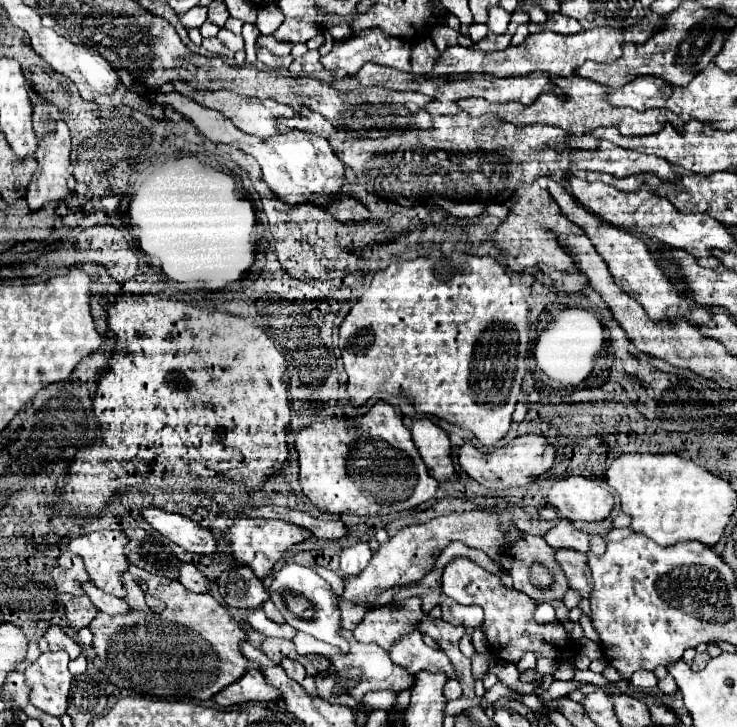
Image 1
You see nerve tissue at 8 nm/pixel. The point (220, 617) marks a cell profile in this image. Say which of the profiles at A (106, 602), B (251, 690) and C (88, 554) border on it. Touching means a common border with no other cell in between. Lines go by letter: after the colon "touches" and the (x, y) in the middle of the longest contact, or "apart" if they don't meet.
A: touches (119, 613)
B: touches (234, 681)
C: touches (124, 588)

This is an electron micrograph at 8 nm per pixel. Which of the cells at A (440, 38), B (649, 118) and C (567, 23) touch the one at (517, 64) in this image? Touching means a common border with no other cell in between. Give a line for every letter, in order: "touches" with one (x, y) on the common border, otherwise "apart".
A: touches (448, 46)
B: touches (563, 76)
C: touches (562, 34)

